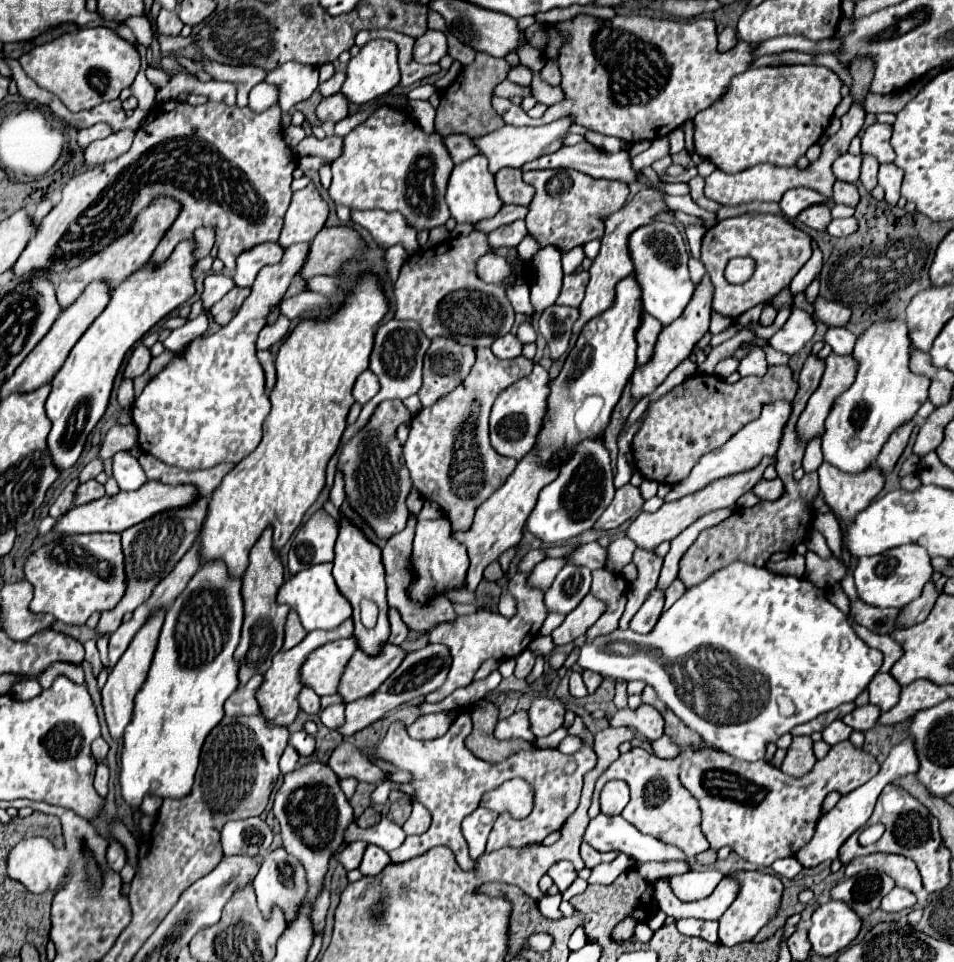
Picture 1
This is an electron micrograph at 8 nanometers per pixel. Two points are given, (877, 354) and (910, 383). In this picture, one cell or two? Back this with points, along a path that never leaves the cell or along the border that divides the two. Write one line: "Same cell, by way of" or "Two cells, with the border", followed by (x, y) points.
Same cell, by way of (890, 376)

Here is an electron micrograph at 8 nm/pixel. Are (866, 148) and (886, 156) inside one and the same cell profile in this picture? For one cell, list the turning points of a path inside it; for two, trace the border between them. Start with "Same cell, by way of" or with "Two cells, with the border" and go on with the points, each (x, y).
Same cell, by way of (878, 148)

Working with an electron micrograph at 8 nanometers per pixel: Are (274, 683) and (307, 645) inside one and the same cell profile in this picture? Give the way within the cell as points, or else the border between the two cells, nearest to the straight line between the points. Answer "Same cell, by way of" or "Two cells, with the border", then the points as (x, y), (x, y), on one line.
Same cell, by way of (292, 669)

